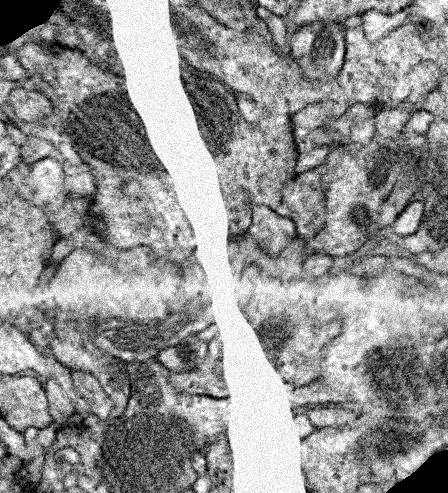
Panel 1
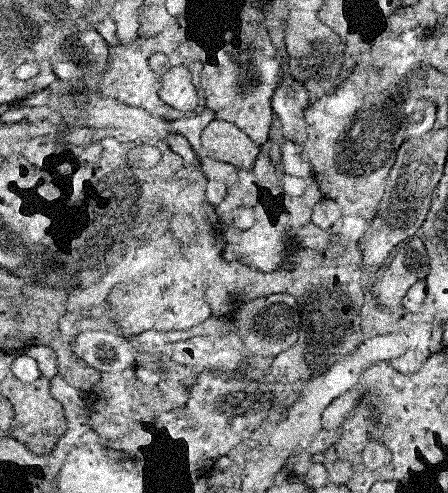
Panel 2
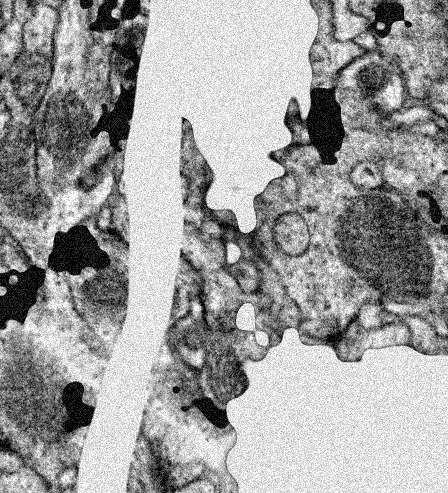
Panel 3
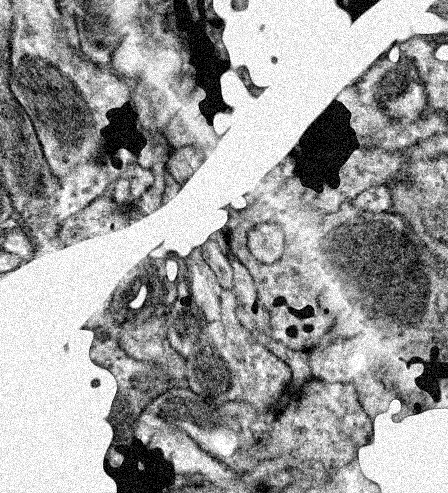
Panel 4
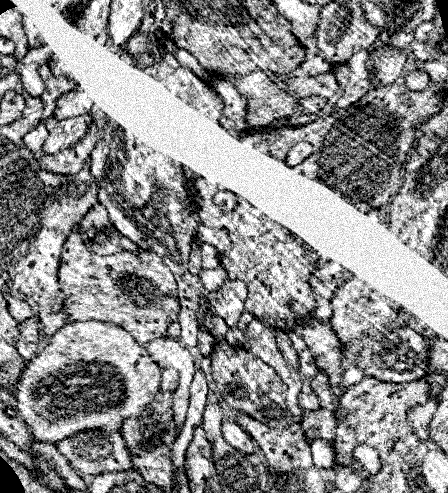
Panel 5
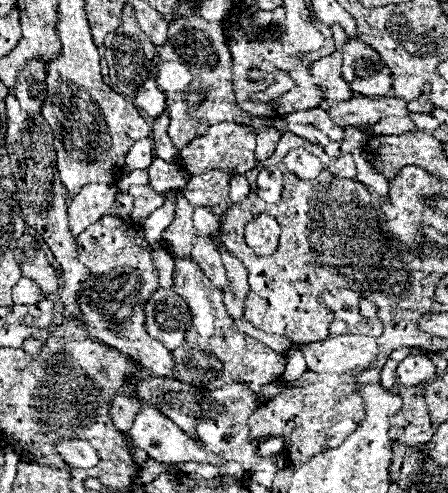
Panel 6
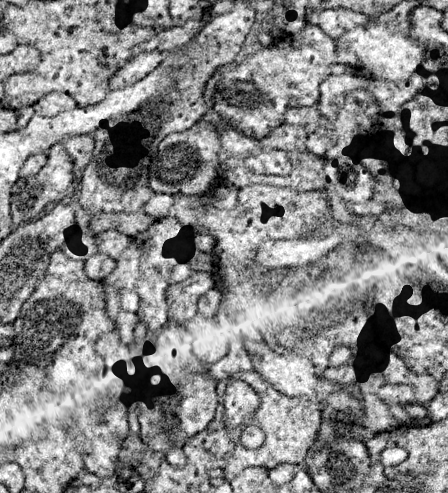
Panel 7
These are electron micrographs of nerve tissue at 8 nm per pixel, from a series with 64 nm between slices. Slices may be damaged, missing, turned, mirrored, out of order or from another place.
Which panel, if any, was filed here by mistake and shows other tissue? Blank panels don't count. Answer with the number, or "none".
none

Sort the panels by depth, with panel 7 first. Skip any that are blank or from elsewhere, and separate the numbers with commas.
7, 2, 6, 4, 3, 1, 5

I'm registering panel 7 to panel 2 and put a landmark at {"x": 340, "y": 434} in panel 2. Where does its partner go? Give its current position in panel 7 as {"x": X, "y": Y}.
{"x": 145, "y": 43}

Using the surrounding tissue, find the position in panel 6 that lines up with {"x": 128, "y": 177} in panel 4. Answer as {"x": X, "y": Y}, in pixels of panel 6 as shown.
{"x": 137, "y": 195}

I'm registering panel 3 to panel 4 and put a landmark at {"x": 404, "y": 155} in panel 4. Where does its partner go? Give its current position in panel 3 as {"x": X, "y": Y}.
{"x": 389, "y": 136}

